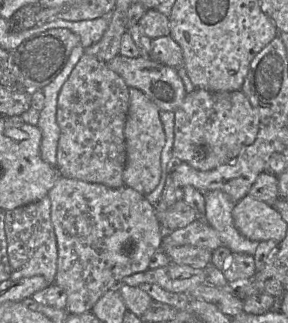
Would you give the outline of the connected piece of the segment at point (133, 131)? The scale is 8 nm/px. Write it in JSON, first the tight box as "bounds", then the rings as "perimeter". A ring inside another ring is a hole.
{"bounds":[124,88,165,196],"perimeter":[[[129,88],[129,110],[124,127],[126,166],[124,184],[146,196],[158,185],[161,177],[161,153],[165,145],[165,133],[160,120],[160,110],[142,91]]]}

